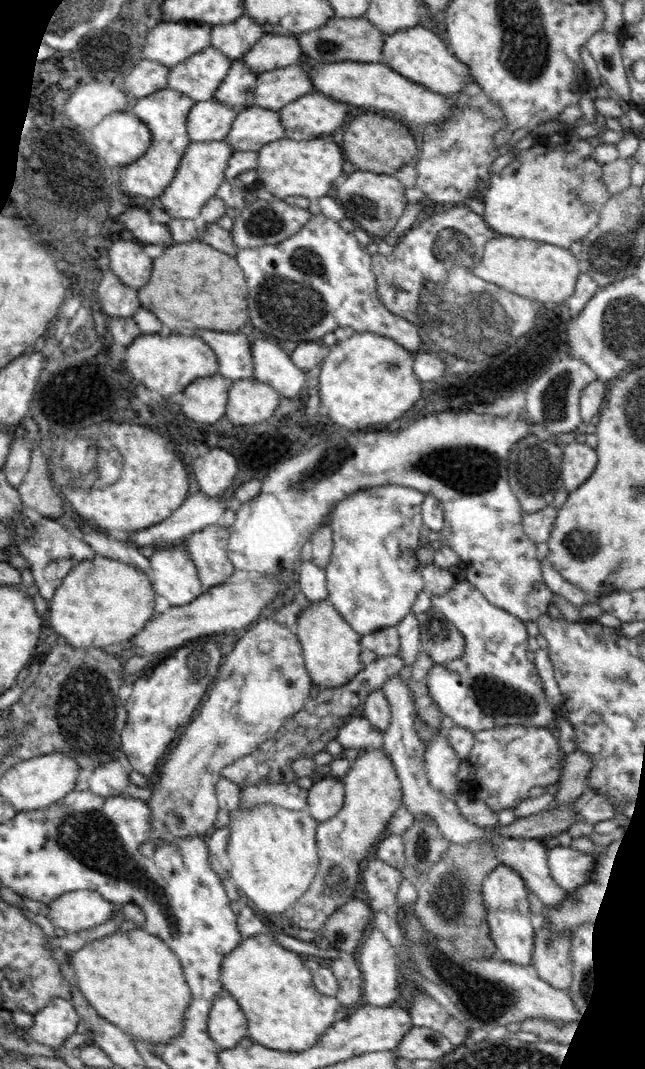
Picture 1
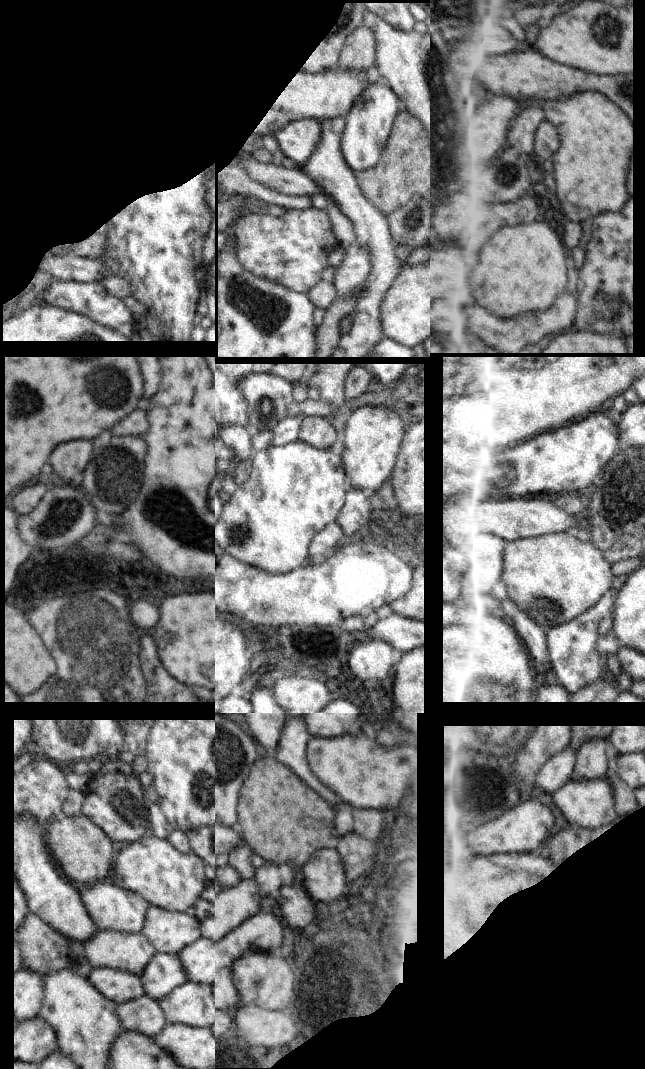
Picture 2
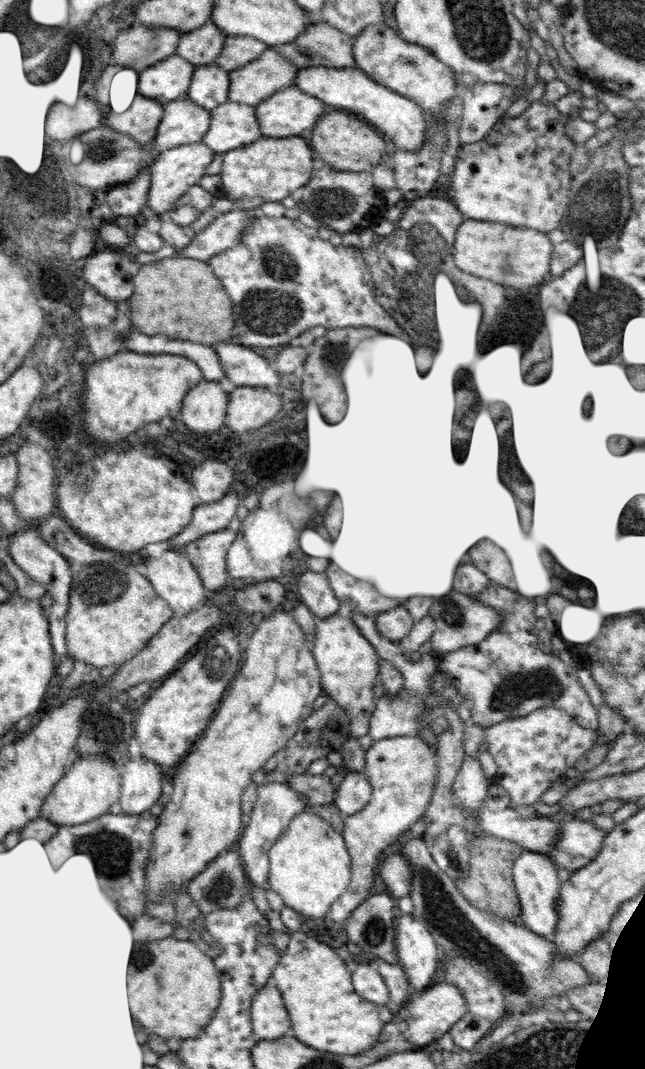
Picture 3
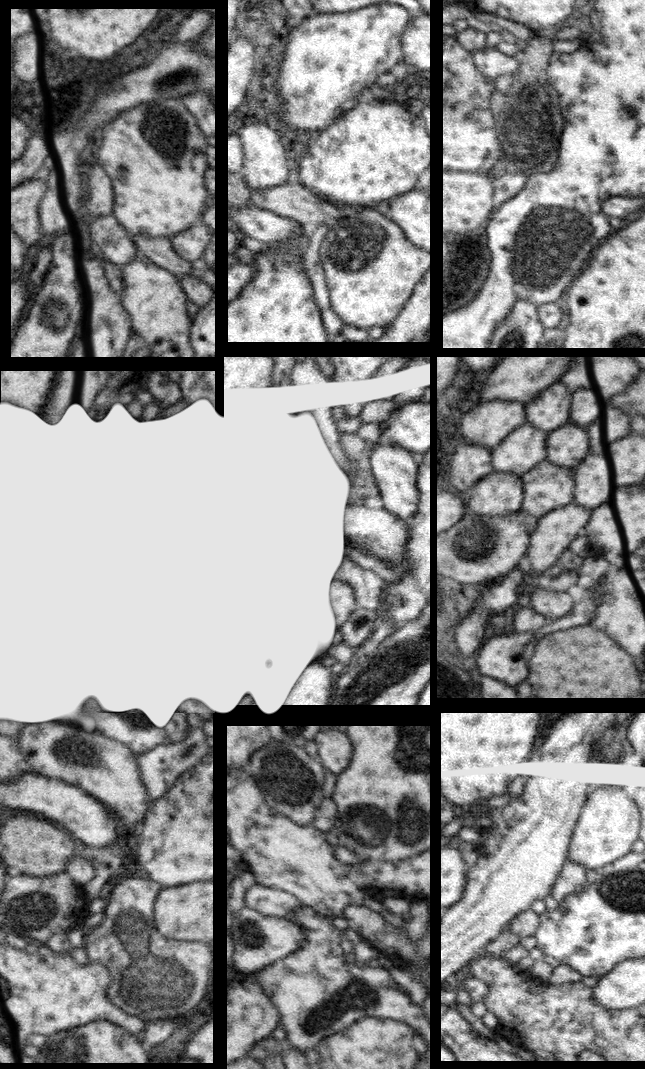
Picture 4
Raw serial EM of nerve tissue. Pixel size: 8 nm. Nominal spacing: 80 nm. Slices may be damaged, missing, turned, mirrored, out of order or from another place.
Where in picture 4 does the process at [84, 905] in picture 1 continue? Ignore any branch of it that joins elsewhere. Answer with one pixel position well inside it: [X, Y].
[636, 981]

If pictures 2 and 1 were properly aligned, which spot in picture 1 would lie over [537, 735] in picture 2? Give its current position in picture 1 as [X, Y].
[48, 474]

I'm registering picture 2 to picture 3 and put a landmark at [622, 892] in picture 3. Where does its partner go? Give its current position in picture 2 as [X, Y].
[303, 79]

